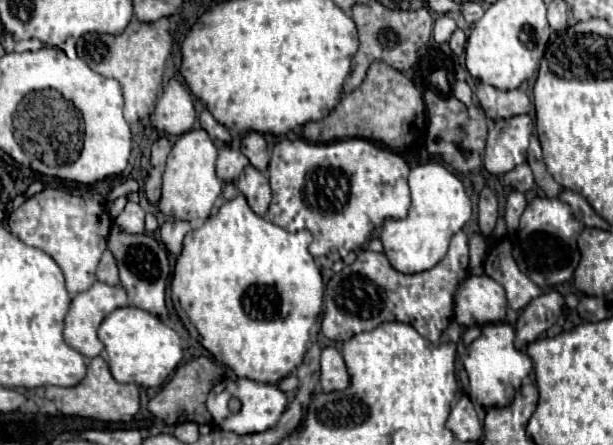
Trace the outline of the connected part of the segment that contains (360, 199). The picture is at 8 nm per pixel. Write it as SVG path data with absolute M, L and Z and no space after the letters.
M299 138L281 140L275 144L269 160L269 184L273 198L265 218L285 230L309 230L313 234L313 242L309 246L311 256L321 268L331 268L351 250L361 250L373 230L385 220L403 220L407 216L411 206L407 176L409 166L399 154L379 148L363 138L339 140L333 144L309 144Z

